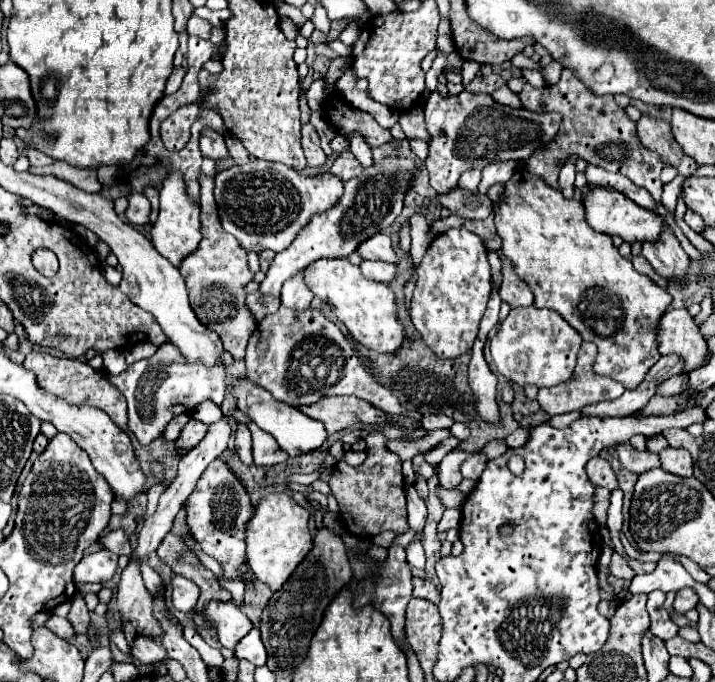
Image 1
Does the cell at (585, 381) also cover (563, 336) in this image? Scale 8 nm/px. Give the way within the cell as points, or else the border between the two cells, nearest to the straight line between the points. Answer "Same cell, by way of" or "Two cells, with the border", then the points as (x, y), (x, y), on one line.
Two cells, with the border (539, 388), (553, 387), (565, 383), (573, 377), (573, 372), (577, 363), (577, 356), (583, 341)

